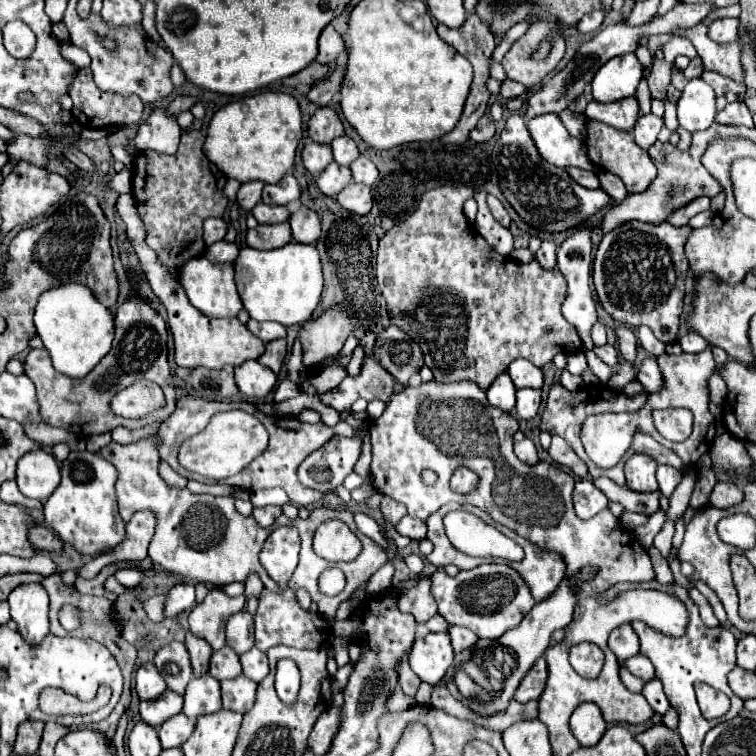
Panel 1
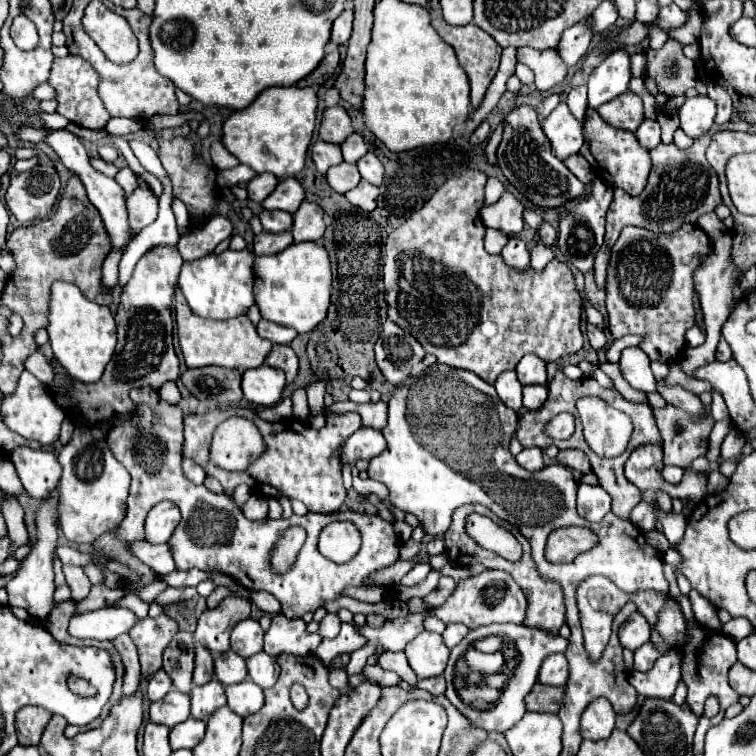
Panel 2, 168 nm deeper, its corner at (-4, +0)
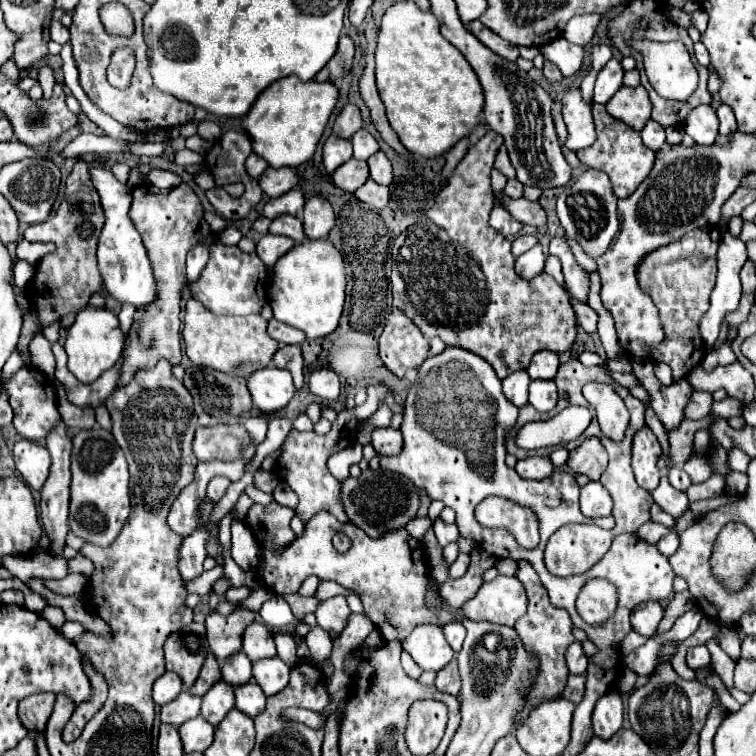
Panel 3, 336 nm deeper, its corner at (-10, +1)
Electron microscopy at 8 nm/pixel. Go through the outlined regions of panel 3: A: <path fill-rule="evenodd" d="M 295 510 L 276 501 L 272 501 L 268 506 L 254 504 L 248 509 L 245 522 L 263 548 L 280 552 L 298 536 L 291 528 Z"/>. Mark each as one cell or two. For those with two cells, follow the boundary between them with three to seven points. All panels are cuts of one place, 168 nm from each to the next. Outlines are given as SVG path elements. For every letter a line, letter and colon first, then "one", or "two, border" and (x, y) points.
A: one

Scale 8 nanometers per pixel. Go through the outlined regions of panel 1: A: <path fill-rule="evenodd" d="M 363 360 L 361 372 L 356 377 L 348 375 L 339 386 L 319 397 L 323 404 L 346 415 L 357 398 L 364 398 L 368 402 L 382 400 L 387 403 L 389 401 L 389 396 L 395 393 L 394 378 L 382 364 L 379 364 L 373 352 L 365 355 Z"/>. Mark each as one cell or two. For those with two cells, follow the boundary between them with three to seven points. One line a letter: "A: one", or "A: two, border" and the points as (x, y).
A: one

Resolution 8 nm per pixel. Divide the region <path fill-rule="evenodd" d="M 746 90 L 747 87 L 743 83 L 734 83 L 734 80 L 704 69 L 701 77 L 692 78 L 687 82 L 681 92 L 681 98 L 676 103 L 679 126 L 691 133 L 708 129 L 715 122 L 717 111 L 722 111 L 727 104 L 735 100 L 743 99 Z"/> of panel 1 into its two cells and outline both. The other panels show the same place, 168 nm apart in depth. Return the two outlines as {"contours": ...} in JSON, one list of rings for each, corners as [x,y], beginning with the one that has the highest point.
{"contours":[[[[704,69],[701,78],[714,89],[717,111],[722,111],[727,104],[731,104],[735,100],[743,99],[747,92],[747,87],[743,83],[734,83],[734,80],[727,79],[710,70]]],[[[701,77],[689,80],[676,103],[680,127],[688,132],[704,131],[715,122],[717,108],[714,89]]]]}

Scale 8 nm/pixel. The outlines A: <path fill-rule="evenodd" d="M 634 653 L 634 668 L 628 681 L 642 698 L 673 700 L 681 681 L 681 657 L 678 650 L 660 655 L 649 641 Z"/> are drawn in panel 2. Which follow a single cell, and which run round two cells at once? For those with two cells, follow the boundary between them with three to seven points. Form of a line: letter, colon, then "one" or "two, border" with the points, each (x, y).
A: two, border (661, 655), (648, 671), (634, 671)

